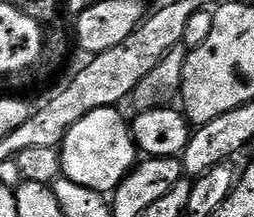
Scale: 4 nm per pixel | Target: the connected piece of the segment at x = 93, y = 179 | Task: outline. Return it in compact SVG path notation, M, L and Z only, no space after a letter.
M116 106L97 108L79 119L60 146L62 176L71 182L104 195L112 194L139 161L139 150L133 141L130 122Z

